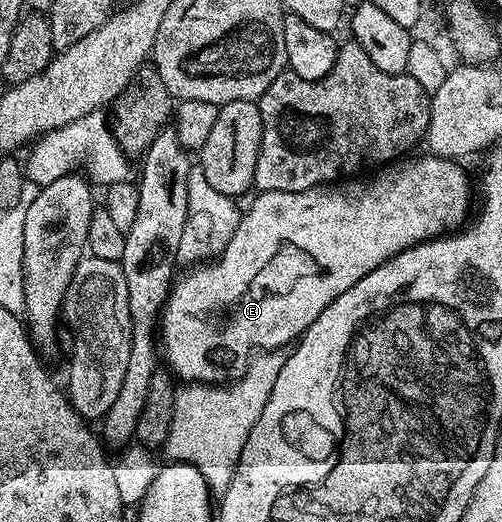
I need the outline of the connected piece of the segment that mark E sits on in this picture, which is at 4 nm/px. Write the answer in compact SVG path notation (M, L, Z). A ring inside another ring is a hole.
M422 153L419 159L410 158L414 157L406 157L401 161L391 161L385 164L381 169L375 170L378 172L371 179L358 177L353 181L338 181L333 185L323 185L307 191L293 191L292 193L263 191L255 194L254 204L247 211L245 208L244 214L238 220L236 233L232 233L232 241L228 241L228 245L222 250L221 255L213 261L203 261L191 266L187 270L190 272L187 275L179 274L171 286L170 295L162 306L160 316L160 351L165 362L166 359L170 362L169 370L179 380L182 378L182 381L187 384L229 384L245 373L250 365L250 360L254 358L256 353L270 353L275 349L282 349L278 347L284 346L285 343L291 342L290 344L293 344L301 339L302 334L312 325L312 321L316 321L316 317L320 317L320 313L324 313L324 309L328 309L328 305L332 305L332 301L336 297L340 297L340 293L352 289L352 285L356 285L356 281L368 277L368 273L372 273L372 269L376 269L392 257L404 253L404 249L415 247L418 243L426 243L430 239L438 238L439 235L459 230L471 214L470 179L466 176L465 169L462 168L463 164L453 159L441 159L439 155L429 153Z

